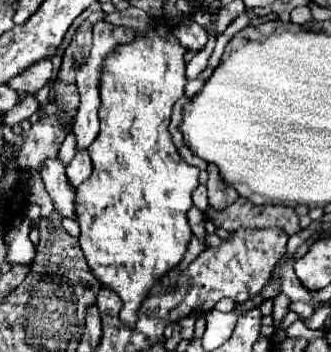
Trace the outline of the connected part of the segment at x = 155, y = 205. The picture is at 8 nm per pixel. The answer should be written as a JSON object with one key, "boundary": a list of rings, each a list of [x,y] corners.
{"boundary":[[[143,32],[137,34],[133,42],[121,46],[115,54],[105,58],[99,84],[103,102],[99,108],[101,132],[89,146],[93,174],[77,186],[75,216],[81,226],[79,244],[93,276],[123,300],[119,318],[127,326],[137,322],[137,310],[141,308],[147,292],[183,260],[183,254],[193,238],[187,210],[193,206],[191,194],[199,186],[199,170],[181,160],[169,134],[173,106],[183,98],[187,84],[183,62],[185,52],[187,50],[175,36],[161,38],[155,32]]]}

